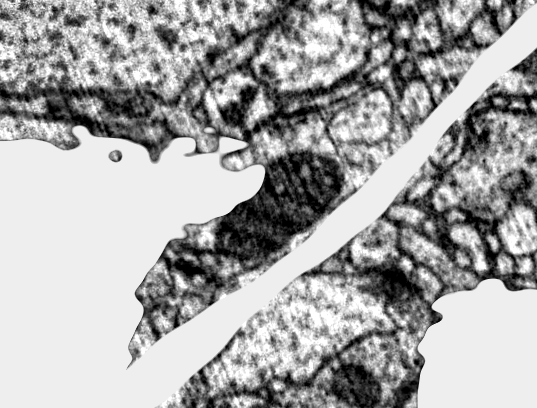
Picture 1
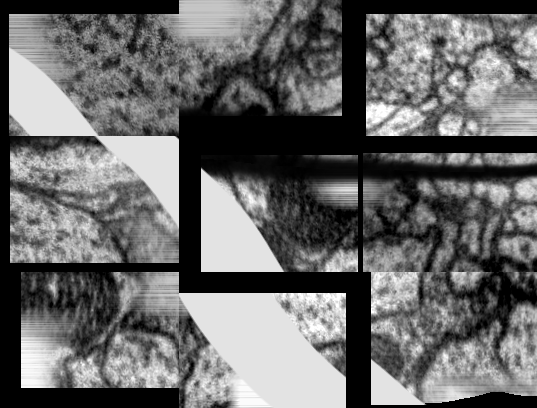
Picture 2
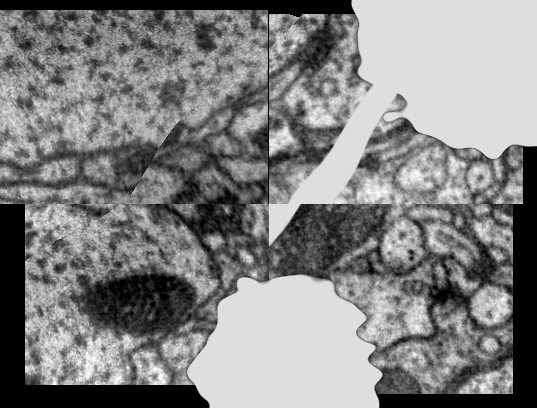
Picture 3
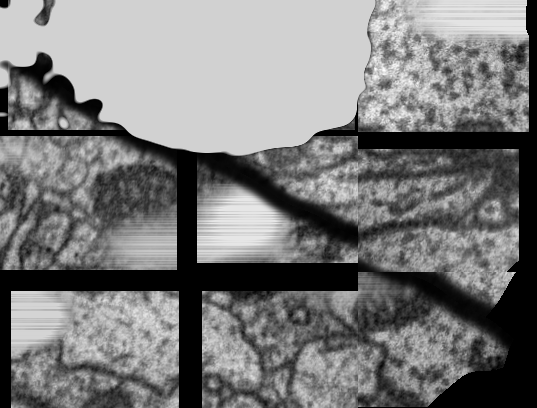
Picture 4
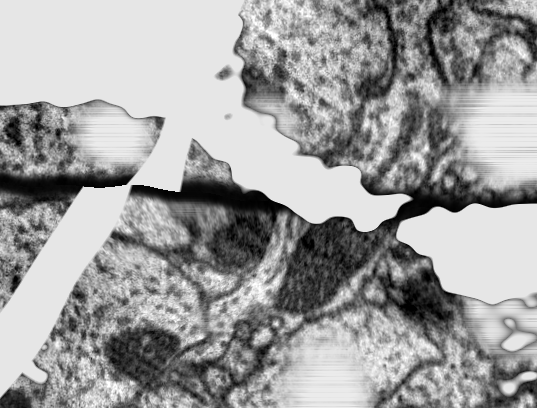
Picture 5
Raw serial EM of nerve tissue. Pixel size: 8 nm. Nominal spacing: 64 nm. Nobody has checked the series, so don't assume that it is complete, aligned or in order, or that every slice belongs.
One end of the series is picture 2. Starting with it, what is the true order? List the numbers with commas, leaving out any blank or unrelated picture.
2, 4, 3, 1, 5

